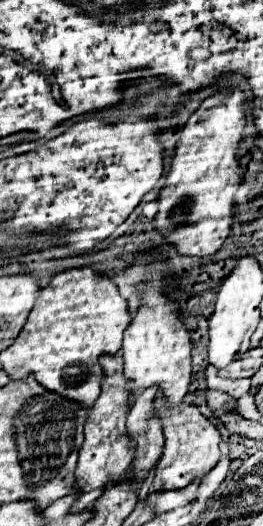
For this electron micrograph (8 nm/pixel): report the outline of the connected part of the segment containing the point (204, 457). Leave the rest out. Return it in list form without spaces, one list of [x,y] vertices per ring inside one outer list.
[[[160,396],[156,400],[156,414],[162,418],[162,428],[164,428],[164,452],[156,468],[156,478],[152,482],[150,492],[156,490],[174,490],[174,488],[184,488],[188,486],[194,478],[202,478],[220,458],[220,432],[216,426],[202,416],[198,406],[186,406],[184,402],[178,406],[168,406],[160,402]]]

